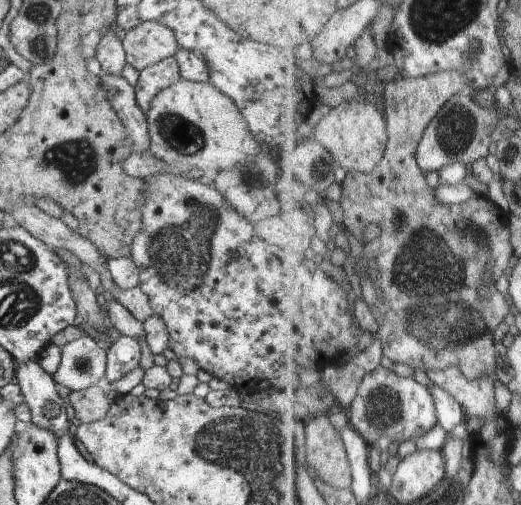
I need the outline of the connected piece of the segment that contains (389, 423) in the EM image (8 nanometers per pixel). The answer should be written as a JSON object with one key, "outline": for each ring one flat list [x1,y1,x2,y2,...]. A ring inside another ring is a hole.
{"outline":[[380,366,362,382,358,397,349,412,354,424,372,444,390,437,401,444,432,431,439,423,437,399,433,391,413,376,402,377,396,371]]}

